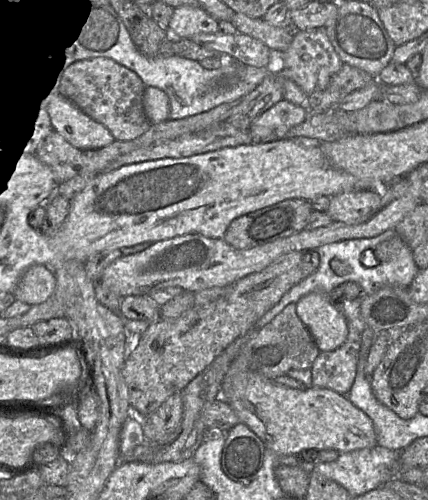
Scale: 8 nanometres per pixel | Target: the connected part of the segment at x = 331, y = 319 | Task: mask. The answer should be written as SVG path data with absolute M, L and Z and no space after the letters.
M313 292L298 301L297 313L308 327L320 351L333 351L342 346L348 336L348 321L333 304L329 294Z

